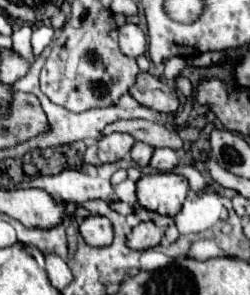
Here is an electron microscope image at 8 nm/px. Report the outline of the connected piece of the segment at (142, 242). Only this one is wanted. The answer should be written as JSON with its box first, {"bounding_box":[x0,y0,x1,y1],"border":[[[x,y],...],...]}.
{"bounding_box":[126,221,164,251],"border":[[[152,221],[148,223],[140,223],[132,229],[132,233],[128,235],[128,241],[126,245],[130,249],[136,249],[136,251],[144,251],[144,249],[152,249],[152,247],[158,247],[160,241],[162,241],[164,233],[158,225],[154,225]]]}

